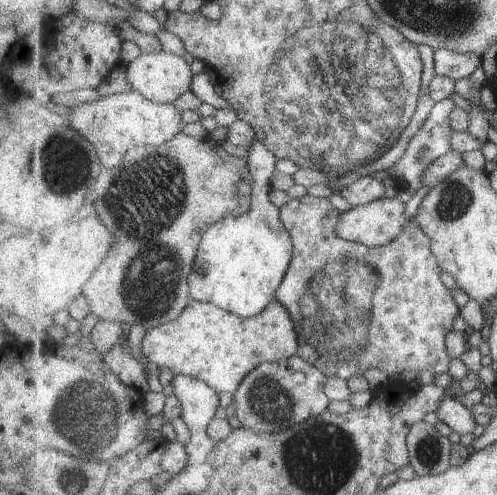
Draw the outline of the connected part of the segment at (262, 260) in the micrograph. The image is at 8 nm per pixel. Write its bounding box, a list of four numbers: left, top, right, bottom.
[190,138,295,318]

